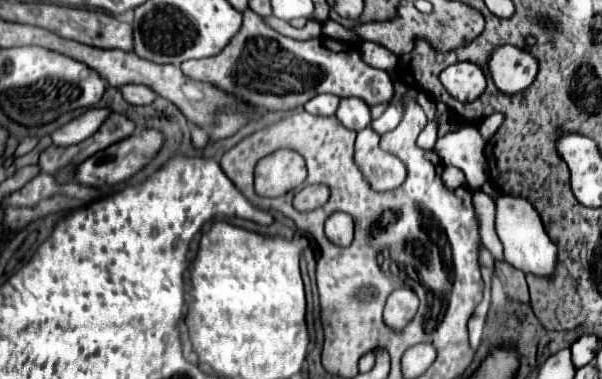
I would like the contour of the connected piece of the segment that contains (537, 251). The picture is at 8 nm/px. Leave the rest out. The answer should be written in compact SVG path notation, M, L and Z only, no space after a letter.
M485 181L479 187L479 191L487 193L495 201L495 207L497 207L495 231L503 243L505 261L511 263L513 267L521 269L523 273L535 273L539 277L551 277L555 263L557 263L557 249L553 243L549 243L549 237L543 229L543 223L541 223L537 209L533 209L533 205L529 205L529 201L525 201L523 197L511 197L511 195L499 193L491 181Z

